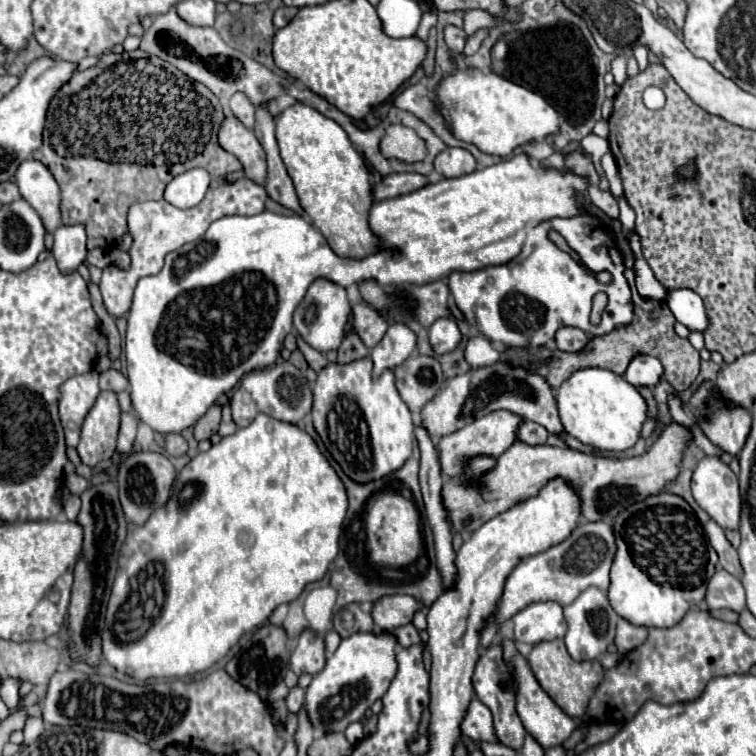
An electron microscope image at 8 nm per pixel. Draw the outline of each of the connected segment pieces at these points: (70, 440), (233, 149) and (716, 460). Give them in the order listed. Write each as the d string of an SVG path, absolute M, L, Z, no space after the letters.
M90 371L90 375L70 377L60 387L60 393L62 393L60 395L60 421L66 433L66 445L76 447L84 417L88 415L90 407L94 407L100 395L98 373Z
M228 111L228 115L222 121L222 127L218 131L218 143L222 149L238 157L238 161L244 167L244 173L248 179L264 185L266 177L266 155L258 139L254 137L252 129L246 129L234 115Z
M704 457L692 475L692 495L696 503L722 527L738 529L740 491L738 477L720 457Z

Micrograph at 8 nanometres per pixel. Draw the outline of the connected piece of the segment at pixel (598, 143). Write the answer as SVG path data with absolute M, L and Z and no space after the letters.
M590 133L588 137L584 137L584 139L582 139L582 143L580 143L580 145L582 145L582 149L586 149L586 151L592 155L592 162L600 177L598 187L603 191L606 191L606 189L609 189L609 182L601 167L601 159L604 153L608 153L608 151L610 151L608 141L606 141L606 139L602 139L602 137L598 137L598 135L594 135L594 133Z

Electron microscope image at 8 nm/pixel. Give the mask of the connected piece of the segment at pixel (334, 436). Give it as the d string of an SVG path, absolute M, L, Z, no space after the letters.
M362 357L346 365L328 363L318 373L312 393L314 427L326 449L352 479L380 479L402 467L410 457L414 423L410 409L398 395L392 371L384 371L378 379L374 379L370 357Z

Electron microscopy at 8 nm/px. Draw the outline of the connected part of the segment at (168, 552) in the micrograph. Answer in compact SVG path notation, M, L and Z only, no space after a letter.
M260 413L248 427L238 429L234 435L224 437L218 445L212 445L210 451L196 455L176 477L172 485L170 501L154 511L150 519L144 523L144 527L128 525L128 537L124 541L122 553L120 553L120 567L118 575L112 587L112 597L108 603L106 613L106 625L102 635L102 651L104 659L116 667L120 673L126 673L134 679L152 679L152 677L186 677L200 673L208 667L212 667L216 661L220 661L232 645L238 643L238 639L262 625L270 613L280 603L290 603L300 597L304 587L308 583L320 581L334 557L338 555L338 539L342 533L342 523L348 509L348 493L342 483L342 479L336 475L332 465L326 461L326 457L320 453L316 441L298 425L278 421L274 417L268 417Z

